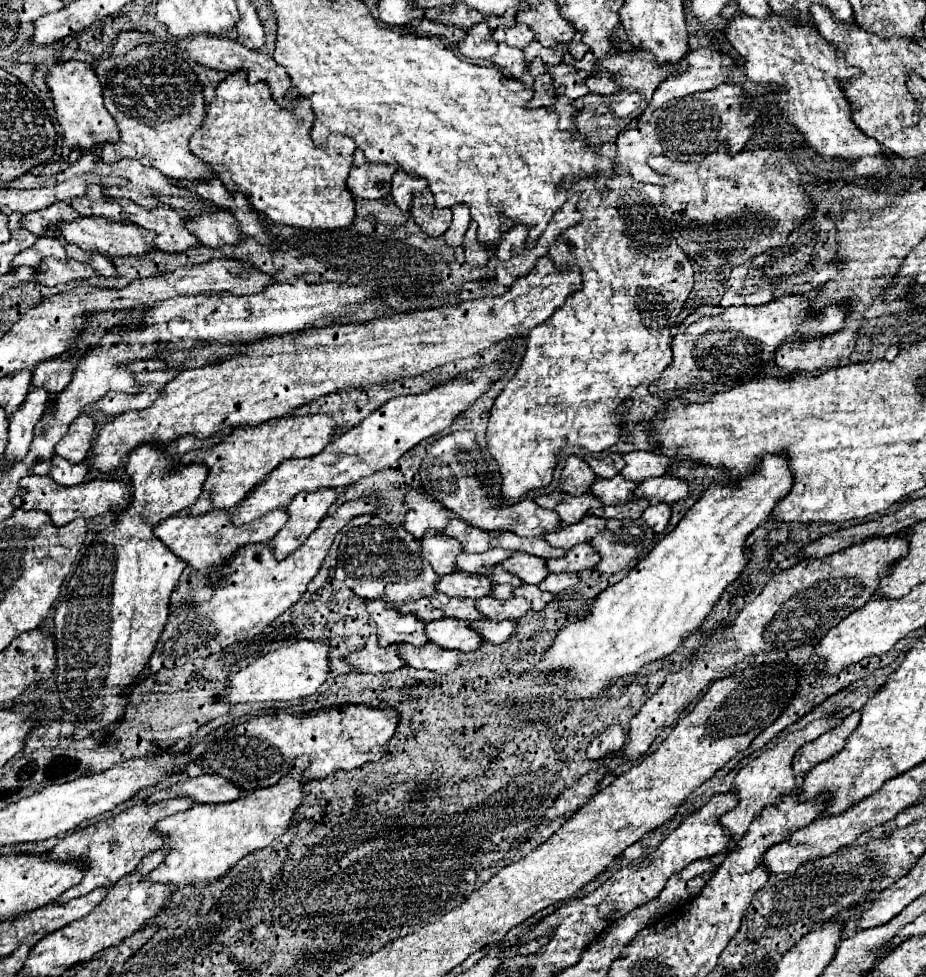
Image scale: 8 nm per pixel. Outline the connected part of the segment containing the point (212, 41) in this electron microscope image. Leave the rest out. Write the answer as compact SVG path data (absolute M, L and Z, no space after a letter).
M194 36L188 40L180 40L176 44L172 44L172 48L180 54L186 54L192 62L214 68L214 70L222 70L226 74L232 74L236 70L244 70L248 72L248 82L256 84L256 82L266 82L274 94L274 100L278 100L280 108L290 108L290 88L292 88L292 80L288 76L288 72L284 72L272 56L264 54L264 52L252 52L248 48L244 48L242 44L238 44L236 40L230 38L222 38L222 36Z

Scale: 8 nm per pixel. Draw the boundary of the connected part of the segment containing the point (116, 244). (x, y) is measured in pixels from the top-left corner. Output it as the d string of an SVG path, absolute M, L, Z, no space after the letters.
M76 218L72 222L60 222L60 224L52 224L48 228L48 234L54 238L64 238L66 242L72 242L76 246L80 246L82 250L92 250L92 252L100 252L104 256L116 258L116 256L142 256L148 248L152 248L152 240L154 234L134 226L134 224L120 224L120 222L110 222L106 218Z

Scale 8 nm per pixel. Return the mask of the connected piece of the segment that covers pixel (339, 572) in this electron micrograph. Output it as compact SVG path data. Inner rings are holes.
M372 520L366 526L358 526L358 528L350 528L340 542L340 550L338 550L338 566L336 566L336 578L342 580L344 584L348 584L348 588L352 588L352 592L356 592L358 596L366 598L366 600L384 600L388 606L392 608L400 608L404 602L410 600L418 600L418 598L438 598L442 602L448 600L446 594L440 594L436 590L436 582L440 580L440 576L434 576L432 566L428 564L428 560L424 560L420 556L420 544L412 538L412 534L408 534L402 526L388 526L382 520Z

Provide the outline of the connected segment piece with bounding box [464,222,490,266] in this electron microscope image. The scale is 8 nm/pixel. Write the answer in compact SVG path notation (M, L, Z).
M470 222L468 230L466 230L464 248L466 248L466 260L468 260L468 264L472 264L472 266L482 266L482 264L488 262L490 250L484 248L482 242L478 242L478 238L476 238L476 224L474 224L474 222Z

